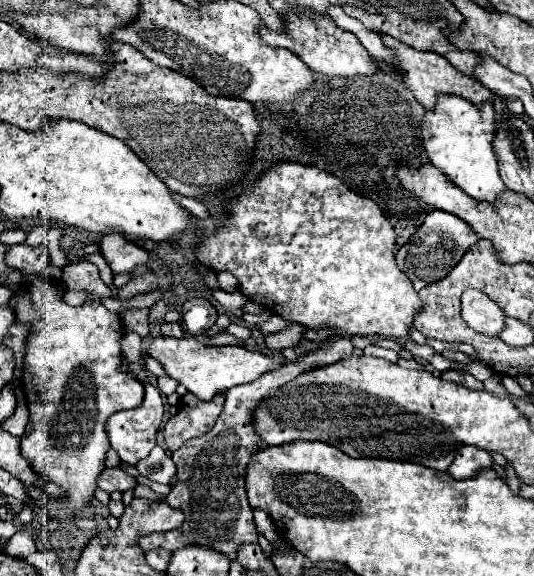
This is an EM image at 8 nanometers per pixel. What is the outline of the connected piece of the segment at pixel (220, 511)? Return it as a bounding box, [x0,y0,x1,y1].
[138,337,352,559]

